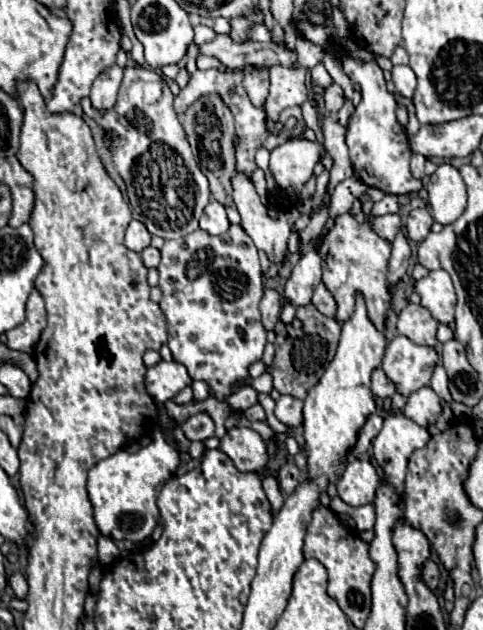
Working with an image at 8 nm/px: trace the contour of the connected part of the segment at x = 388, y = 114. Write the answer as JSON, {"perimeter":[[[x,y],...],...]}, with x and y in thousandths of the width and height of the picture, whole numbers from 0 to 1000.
{"perimeter":[[[708,86],[712,114],[725,121],[729,130],[745,133],[749,162],[737,168],[720,206],[716,206],[716,229],[725,235],[725,251],[737,279],[774,298],[787,298],[803,308],[849,308],[874,298],[874,289],[849,276],[849,232],[836,203],[820,190],[820,159],[803,149],[795,117],[778,98],[745,102],[741,95]]]}

